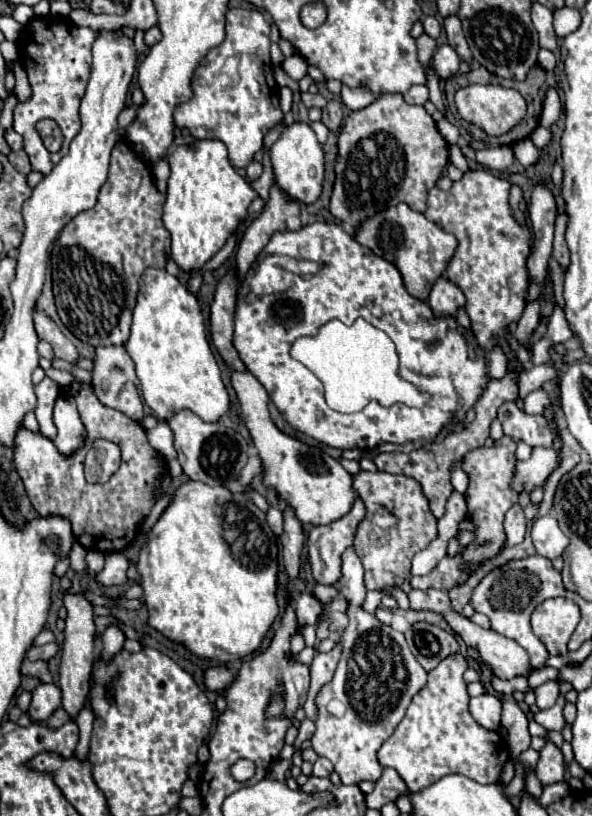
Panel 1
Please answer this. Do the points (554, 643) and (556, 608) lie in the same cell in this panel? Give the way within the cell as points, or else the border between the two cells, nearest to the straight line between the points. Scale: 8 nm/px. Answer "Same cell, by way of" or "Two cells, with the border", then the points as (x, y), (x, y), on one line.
Same cell, by way of (552, 626)

